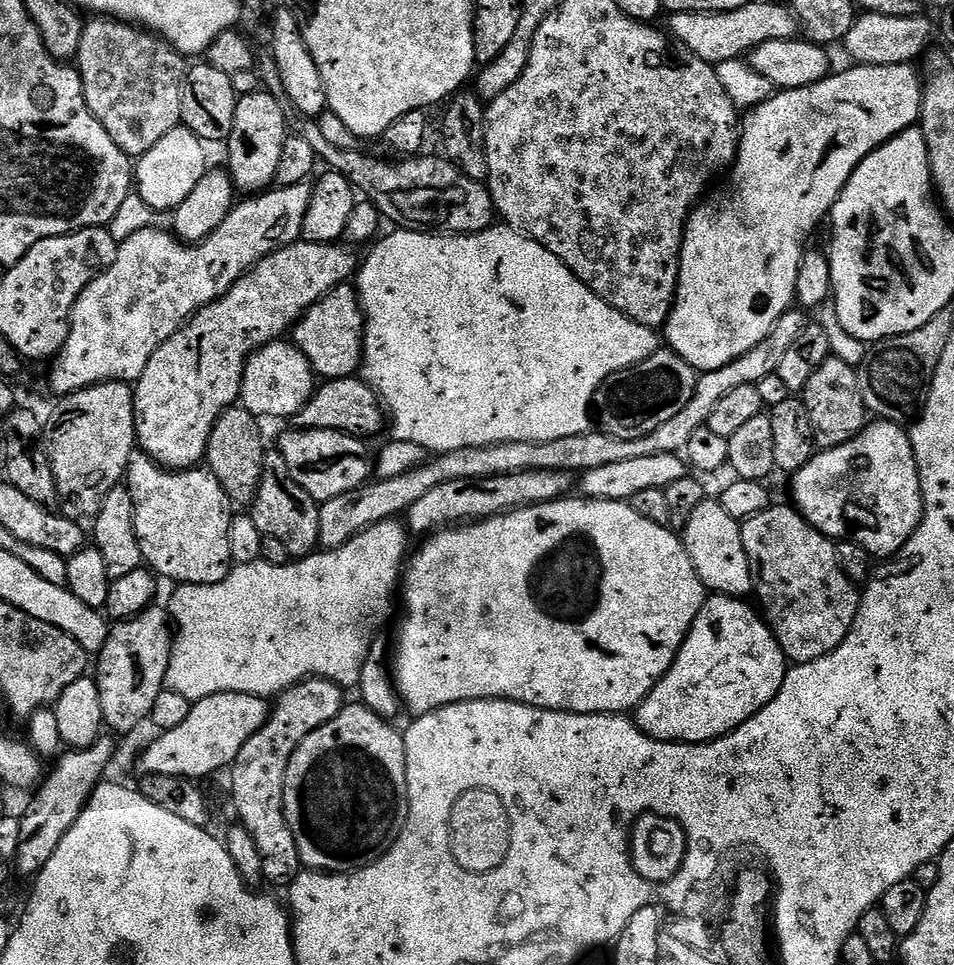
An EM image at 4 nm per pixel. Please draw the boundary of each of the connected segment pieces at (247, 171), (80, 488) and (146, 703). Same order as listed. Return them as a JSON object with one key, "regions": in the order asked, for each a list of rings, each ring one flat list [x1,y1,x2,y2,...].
{"regions":[[[261,90,239,97,234,110,234,130,228,136,227,171,230,173,232,183,244,194,260,194,273,187,278,164,282,162,283,146,290,135,288,120,284,117,285,105,278,98,274,98,267,90]],[[108,380,104,384,72,392,59,403,52,412,52,421,49,419,46,424,46,447,54,478,66,504,68,500,69,506,76,508,75,515,92,518,100,511,110,489,117,487,127,477,128,463,138,448,134,388,131,383,122,380]],[[138,615,113,623,106,646,98,653,100,665,96,672,94,668,94,679,102,698,104,723,109,729,113,728,113,733,132,732,143,720,147,721,154,702,158,702,158,696,166,690,174,628,167,619,144,619,148,618]]]}

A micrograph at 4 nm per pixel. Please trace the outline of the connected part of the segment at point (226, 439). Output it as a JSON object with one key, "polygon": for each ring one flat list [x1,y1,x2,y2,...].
{"polygon":[[233,406,220,416,208,443,207,465,221,482,229,500,238,506,248,506,255,501,260,490,261,478,264,477,268,446,264,444,260,424,259,417,252,412,246,411,242,406]]}

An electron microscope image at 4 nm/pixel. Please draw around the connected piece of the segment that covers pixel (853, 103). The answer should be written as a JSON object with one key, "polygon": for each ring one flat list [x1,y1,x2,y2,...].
{"polygon":[[861,64,851,66,845,72,829,74,825,80,819,80,805,88,786,88,777,91,770,99,762,104,757,104,751,109,749,116,745,115,742,120,740,134,740,149,736,151,736,162,730,169,732,176,732,188,725,192,713,191,707,198,701,199,700,203,688,213,688,225,684,227,684,241,680,251,680,277,676,287,676,302,672,306,672,313,668,316,668,322,664,325,663,335,668,335,667,347,678,353,691,368,697,373,703,374,710,370,727,368,730,362,734,362,742,354,754,350,762,338,770,334,770,330,782,318,784,312,793,307,796,298,796,283,798,282,798,270,806,251,808,239,812,231,820,224,820,219,831,213,836,200,842,194,846,182,854,174,858,165,867,158,875,148,881,148,887,140,899,132,913,127,920,119,920,93,922,91,922,76,919,71,915,72,912,64,899,64,898,66,870,66]]}

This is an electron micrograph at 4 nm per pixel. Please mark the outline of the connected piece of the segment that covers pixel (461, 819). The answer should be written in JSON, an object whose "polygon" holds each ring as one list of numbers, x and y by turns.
{"polygon":[[472,784,452,799,448,808,448,856,464,876,496,876,504,864,506,854,506,805,504,792,492,784]]}

